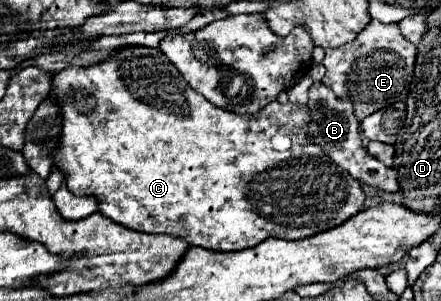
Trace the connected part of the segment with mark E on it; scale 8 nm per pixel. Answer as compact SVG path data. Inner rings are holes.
M370 21L348 45L326 49L322 61L326 75L322 83L328 85L340 99L352 101L354 115L362 121L370 113L406 99L414 73L414 59L416 47L400 33L396 23L384 25L380 21Z

